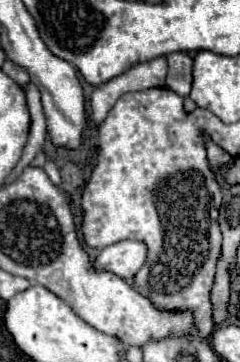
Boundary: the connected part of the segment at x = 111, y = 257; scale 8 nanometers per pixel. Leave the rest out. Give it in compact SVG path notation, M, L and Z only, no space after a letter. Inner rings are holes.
M123 240L117 244L111 244L101 250L101 254L95 258L97 270L109 270L125 280L131 280L137 270L145 264L147 258L147 246L137 240Z

